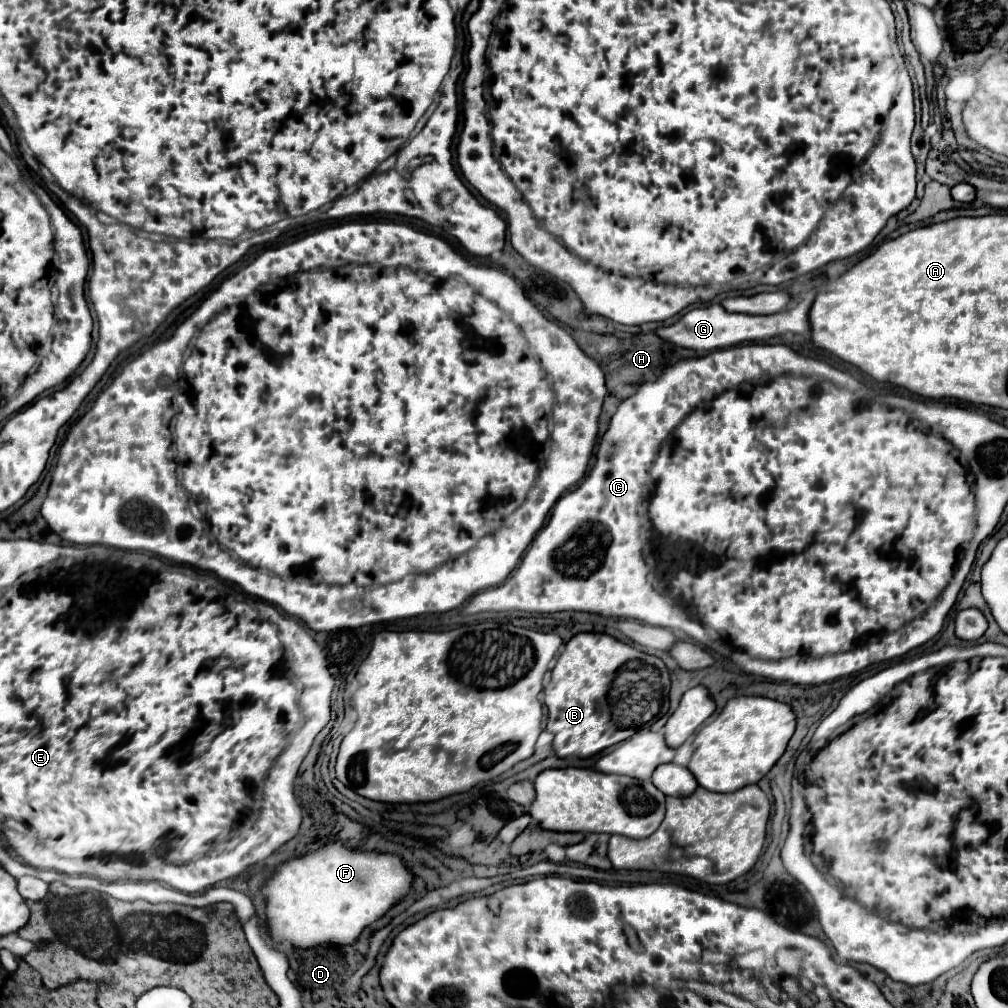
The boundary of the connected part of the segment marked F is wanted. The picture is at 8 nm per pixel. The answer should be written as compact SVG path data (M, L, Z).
M341 842L325 844L317 852L305 854L303 858L295 858L277 866L277 872L271 876L263 890L267 900L267 926L275 940L285 938L297 948L311 948L317 944L353 944L365 926L381 918L401 896L407 894L411 882L413 874L409 874L401 858L393 854L361 852L345 848Z

